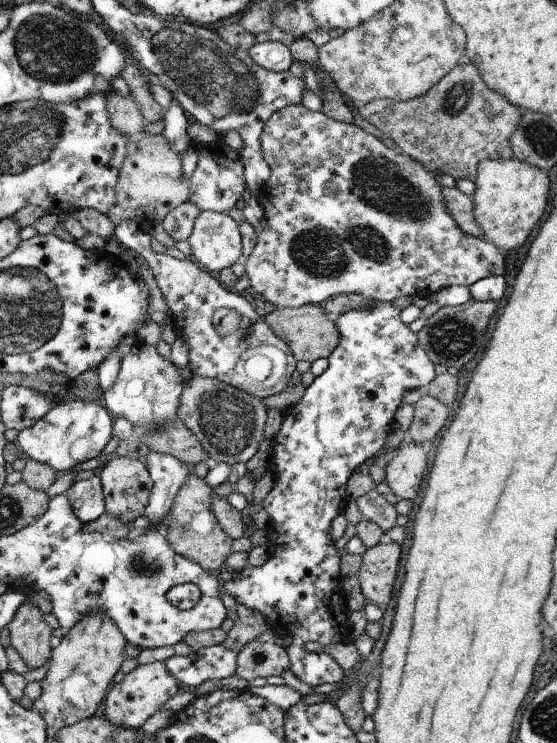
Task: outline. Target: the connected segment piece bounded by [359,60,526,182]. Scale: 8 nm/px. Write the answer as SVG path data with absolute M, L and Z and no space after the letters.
M464 60L422 96L400 102L370 101L359 108L359 113L366 122L374 124L380 132L392 138L398 148L402 148L402 153L425 164L438 177L449 175L455 179L470 179L473 182L480 161L512 158L509 138L526 110L510 104L505 96L489 89L477 68Z

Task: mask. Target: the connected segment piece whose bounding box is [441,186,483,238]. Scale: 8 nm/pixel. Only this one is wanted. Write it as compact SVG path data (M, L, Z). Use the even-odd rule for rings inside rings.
M456 187L441 188L445 208L450 213L457 225L466 233L475 237L481 236L481 230L473 217L473 202L471 198Z

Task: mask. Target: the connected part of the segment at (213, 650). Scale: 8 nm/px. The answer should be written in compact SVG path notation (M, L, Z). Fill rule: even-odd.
M223 644L212 645L192 651L188 656L175 654L164 663L178 682L196 687L205 680L222 680L235 674L237 653Z

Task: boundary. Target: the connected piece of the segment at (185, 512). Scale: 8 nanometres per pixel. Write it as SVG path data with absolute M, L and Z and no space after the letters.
M193 472L188 473L181 489L174 497L170 514L170 524L166 526L166 534L170 544L179 555L200 564L205 571L218 570L225 564L226 558L232 553L232 539L220 528L216 517L211 511L211 498L214 490Z

